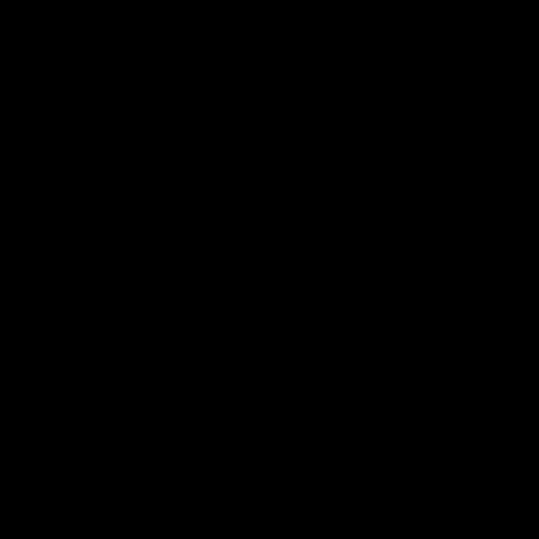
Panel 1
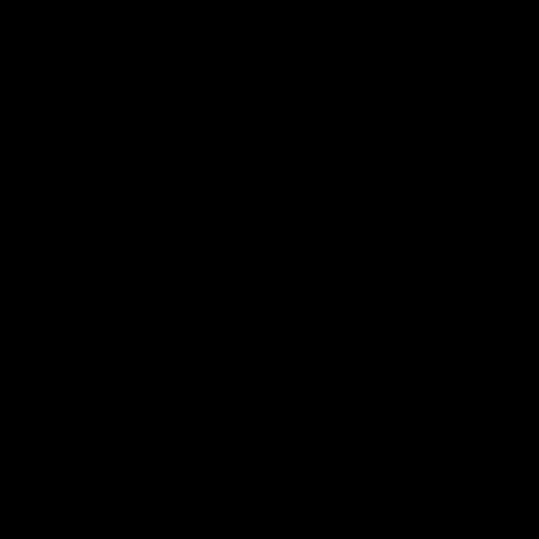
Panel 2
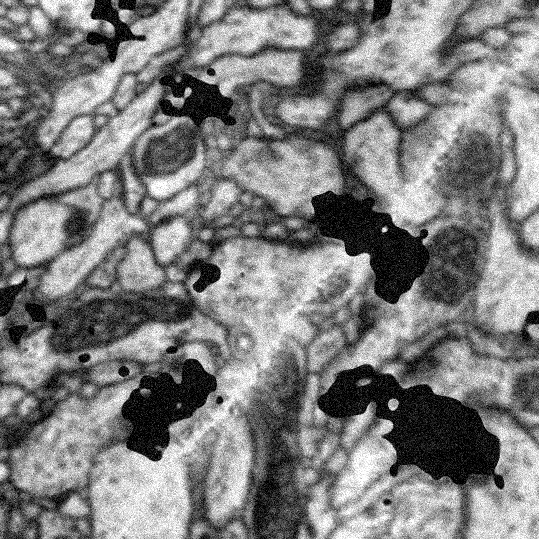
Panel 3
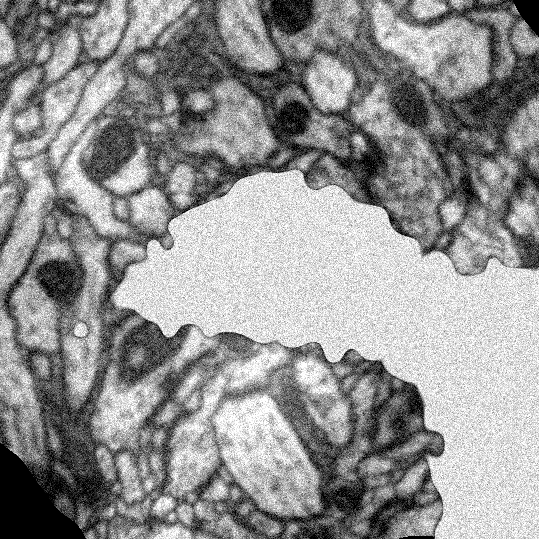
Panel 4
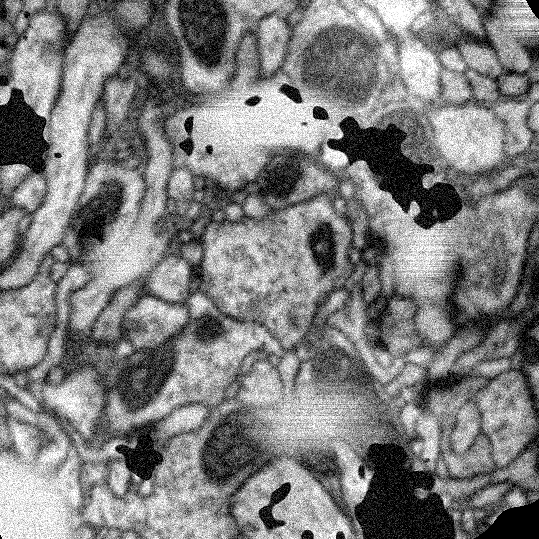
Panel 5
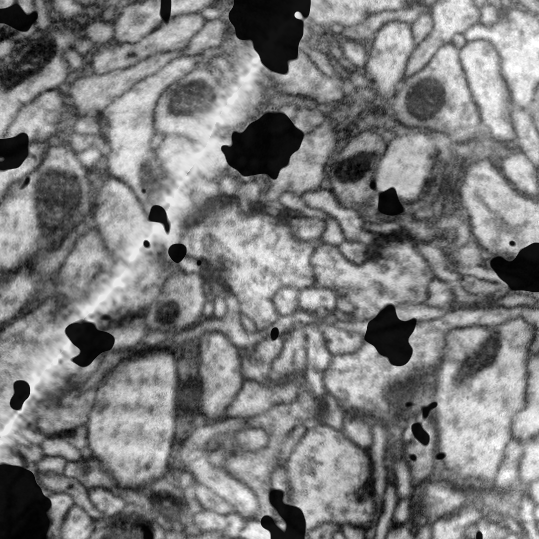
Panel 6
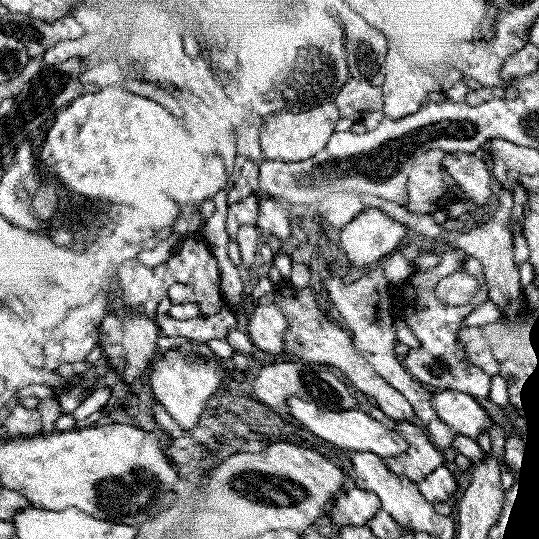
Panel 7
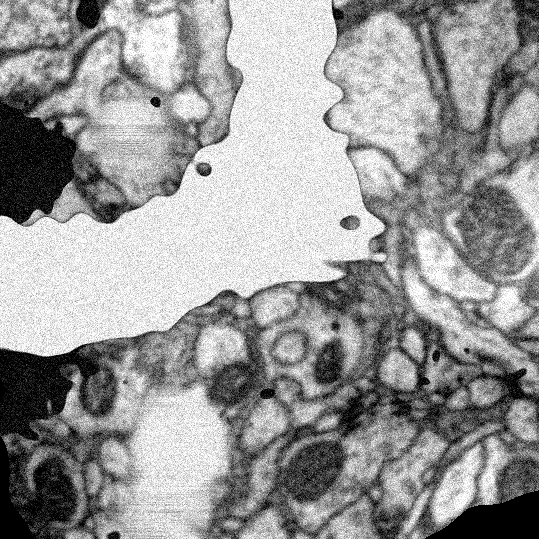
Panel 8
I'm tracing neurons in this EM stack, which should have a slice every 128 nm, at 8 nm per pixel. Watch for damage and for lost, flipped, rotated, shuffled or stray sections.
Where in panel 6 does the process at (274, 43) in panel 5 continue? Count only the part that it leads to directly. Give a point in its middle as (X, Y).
(421, 28)

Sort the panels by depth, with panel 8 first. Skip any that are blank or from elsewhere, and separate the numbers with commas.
8, 7, 6, 4, 3, 5

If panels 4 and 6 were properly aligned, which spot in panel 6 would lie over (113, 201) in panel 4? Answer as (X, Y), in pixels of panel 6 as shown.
(145, 147)

